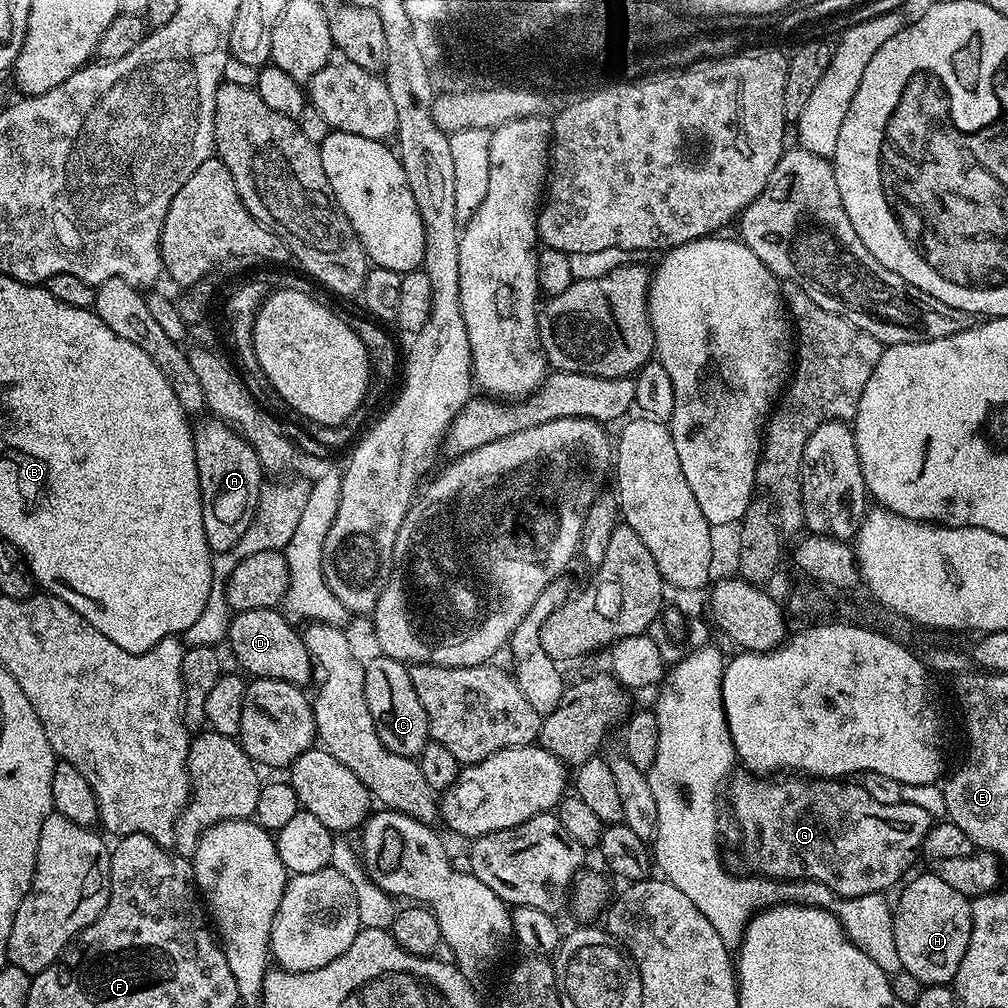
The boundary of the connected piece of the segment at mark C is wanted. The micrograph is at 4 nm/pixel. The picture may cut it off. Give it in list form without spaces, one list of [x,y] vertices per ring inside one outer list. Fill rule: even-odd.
[[[376,654],[372,661],[364,664],[364,689],[366,706],[370,706],[382,746],[394,754],[416,758],[429,744],[430,737],[426,710],[422,710],[422,702],[418,702],[418,693],[414,690],[414,682],[410,682],[408,669],[409,665],[402,660]]]

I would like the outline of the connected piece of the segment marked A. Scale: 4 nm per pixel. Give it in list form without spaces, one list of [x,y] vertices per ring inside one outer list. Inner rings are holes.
[[[207,419],[193,427],[192,441],[202,494],[202,530],[206,530],[209,552],[216,553],[238,546],[238,540],[250,528],[266,473],[244,436],[223,420]]]

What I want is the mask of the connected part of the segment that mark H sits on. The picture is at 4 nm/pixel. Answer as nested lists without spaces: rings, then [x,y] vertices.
[[[935,874],[914,876],[899,889],[900,901],[895,901],[892,917],[894,946],[898,946],[901,969],[912,974],[924,986],[951,985],[956,979],[956,971],[966,954],[972,933],[969,897],[942,882],[942,878]]]

